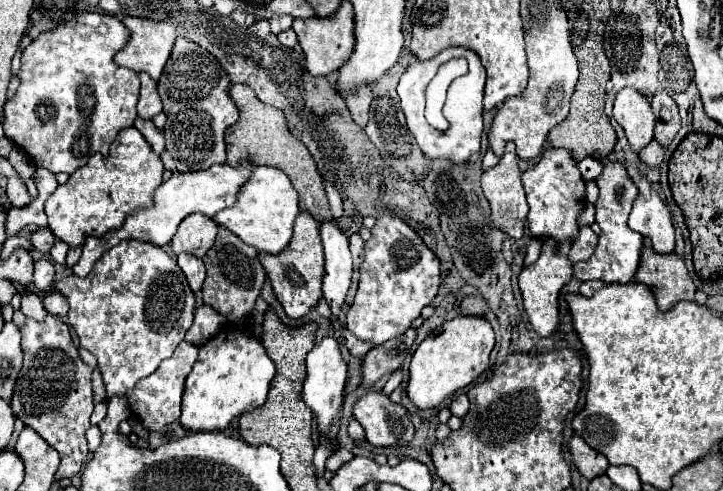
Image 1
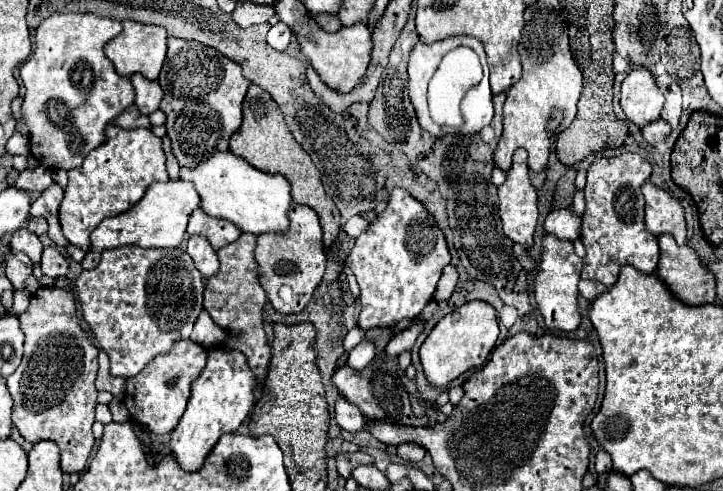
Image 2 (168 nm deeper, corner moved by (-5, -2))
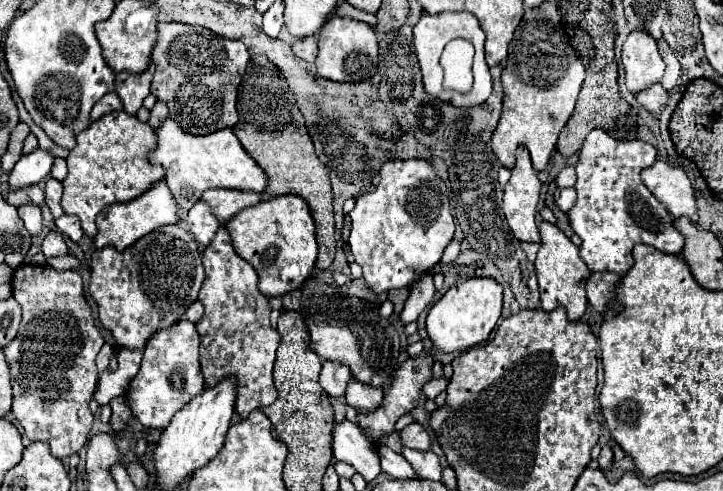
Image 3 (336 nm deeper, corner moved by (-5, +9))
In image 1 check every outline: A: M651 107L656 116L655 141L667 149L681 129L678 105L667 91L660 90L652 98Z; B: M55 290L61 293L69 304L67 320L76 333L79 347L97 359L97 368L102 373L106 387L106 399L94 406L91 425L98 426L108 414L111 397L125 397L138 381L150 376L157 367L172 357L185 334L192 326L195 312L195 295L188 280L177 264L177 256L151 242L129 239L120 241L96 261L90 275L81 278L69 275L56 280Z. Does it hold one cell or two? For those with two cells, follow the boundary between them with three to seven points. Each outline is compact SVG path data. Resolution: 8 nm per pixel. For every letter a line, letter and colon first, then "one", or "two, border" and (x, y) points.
A: one
B: one

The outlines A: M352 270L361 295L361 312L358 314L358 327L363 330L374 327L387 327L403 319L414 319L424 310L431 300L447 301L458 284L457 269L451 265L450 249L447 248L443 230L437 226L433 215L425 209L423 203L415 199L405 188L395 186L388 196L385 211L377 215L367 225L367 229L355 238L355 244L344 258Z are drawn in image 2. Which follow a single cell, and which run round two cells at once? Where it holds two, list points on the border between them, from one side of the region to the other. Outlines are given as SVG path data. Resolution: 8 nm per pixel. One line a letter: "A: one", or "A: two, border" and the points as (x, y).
A: two, border (450, 264), (447, 264), (442, 269), (433, 293), (434, 298)

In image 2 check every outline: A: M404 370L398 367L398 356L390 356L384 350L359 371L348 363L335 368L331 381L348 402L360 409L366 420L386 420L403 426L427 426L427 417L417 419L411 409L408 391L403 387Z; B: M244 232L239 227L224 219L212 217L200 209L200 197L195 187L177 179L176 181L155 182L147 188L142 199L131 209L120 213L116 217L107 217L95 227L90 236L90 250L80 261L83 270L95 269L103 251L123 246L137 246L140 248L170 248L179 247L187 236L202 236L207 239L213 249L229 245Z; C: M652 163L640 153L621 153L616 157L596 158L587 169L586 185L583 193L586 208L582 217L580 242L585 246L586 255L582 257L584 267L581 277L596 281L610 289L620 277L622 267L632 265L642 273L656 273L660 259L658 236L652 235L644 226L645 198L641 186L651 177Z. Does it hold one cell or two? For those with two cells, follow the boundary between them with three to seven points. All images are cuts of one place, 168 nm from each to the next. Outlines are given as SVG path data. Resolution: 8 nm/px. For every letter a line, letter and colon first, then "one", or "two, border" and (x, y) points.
A: one
B: two, border (199, 208), (187, 219), (185, 226), (185, 233), (187, 235)
C: one

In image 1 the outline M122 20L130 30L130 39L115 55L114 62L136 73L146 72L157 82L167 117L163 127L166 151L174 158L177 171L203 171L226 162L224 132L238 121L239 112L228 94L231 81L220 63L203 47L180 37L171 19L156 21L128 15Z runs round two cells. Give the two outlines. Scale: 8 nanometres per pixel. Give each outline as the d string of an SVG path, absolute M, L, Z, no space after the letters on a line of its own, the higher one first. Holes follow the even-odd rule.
M125 16L123 25L130 30L130 39L126 47L123 47L114 57L114 62L119 67L127 67L136 73L146 72L155 82L159 80L163 73L164 66L168 62L176 38L178 38L177 26L171 19L165 21L156 21L155 19L146 19L138 16Z
M185 37L176 38L157 88L167 117L163 127L166 151L174 158L179 173L203 171L226 162L224 132L239 119L228 94L230 86L228 75L209 51Z

